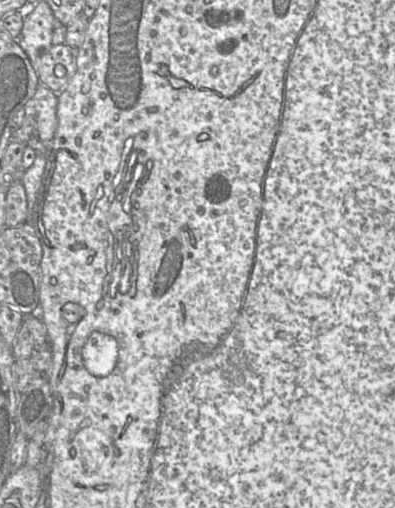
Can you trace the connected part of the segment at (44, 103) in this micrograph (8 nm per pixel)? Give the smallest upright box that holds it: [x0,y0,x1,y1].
[28,85,59,143]

